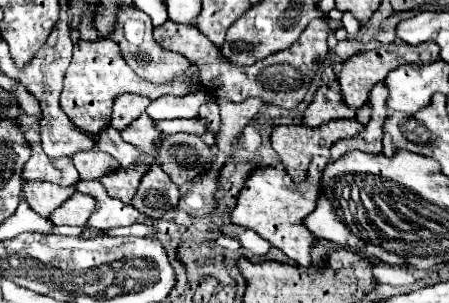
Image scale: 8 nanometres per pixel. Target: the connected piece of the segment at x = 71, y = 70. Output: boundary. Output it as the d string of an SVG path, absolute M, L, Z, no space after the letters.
M96 39L96 41L76 41L72 51L72 63L66 69L64 79L64 91L60 95L62 111L70 117L70 121L82 129L84 133L98 135L102 129L110 125L112 115L112 103L114 97L122 93L138 93L148 99L158 99L162 95L186 95L190 93L188 85L190 77L176 77L170 81L170 85L156 87L150 81L138 77L130 65L120 57L120 49L112 39Z

